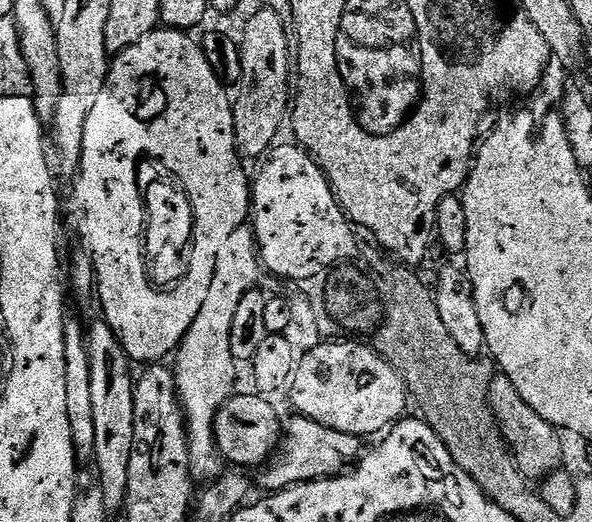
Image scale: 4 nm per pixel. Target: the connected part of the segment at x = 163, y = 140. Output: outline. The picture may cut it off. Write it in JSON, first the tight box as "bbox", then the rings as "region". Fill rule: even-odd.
{"bbox":[75,27,251,363],"region":[[[158,27],[149,33],[139,43],[127,47],[121,53],[112,58],[109,66],[109,78],[105,81],[103,91],[99,91],[99,99],[95,99],[95,107],[91,107],[91,115],[87,115],[87,127],[83,131],[83,155],[81,156],[81,172],[75,178],[77,184],[77,197],[81,200],[81,209],[85,212],[85,237],[87,248],[93,254],[93,266],[97,272],[97,283],[95,286],[96,296],[101,297],[101,309],[103,320],[111,327],[111,331],[117,333],[119,343],[123,351],[127,351],[134,362],[161,363],[165,356],[172,354],[180,346],[181,340],[189,334],[191,323],[195,315],[199,315],[203,302],[211,291],[211,279],[215,279],[215,263],[219,263],[219,251],[223,251],[227,238],[235,232],[240,225],[246,224],[251,217],[251,177],[245,174],[243,158],[237,154],[235,143],[235,127],[233,126],[233,106],[230,94],[226,86],[216,77],[215,71],[207,61],[207,56],[196,40],[192,41],[188,32],[168,27]],[[138,153],[153,153],[158,157],[166,158],[168,165],[176,169],[179,177],[165,175],[165,179],[157,179],[155,187],[149,189],[151,197],[151,215],[141,219],[141,209],[137,205],[137,189],[134,189],[133,163]],[[139,237],[147,237],[147,249],[151,253],[149,265],[149,279],[153,289],[145,285],[145,273],[141,273],[141,240]]]}

